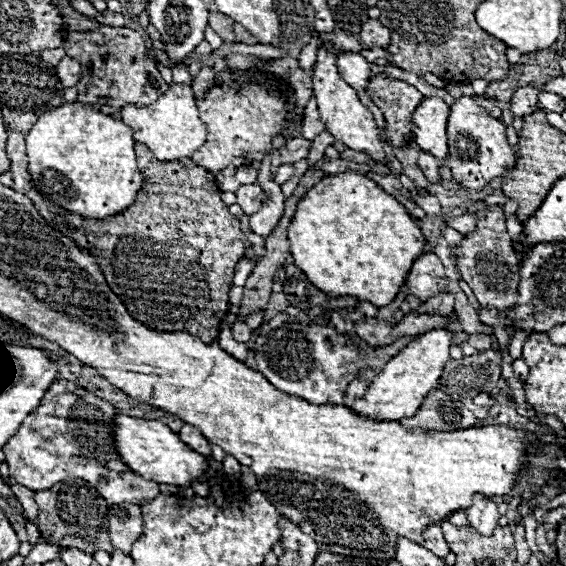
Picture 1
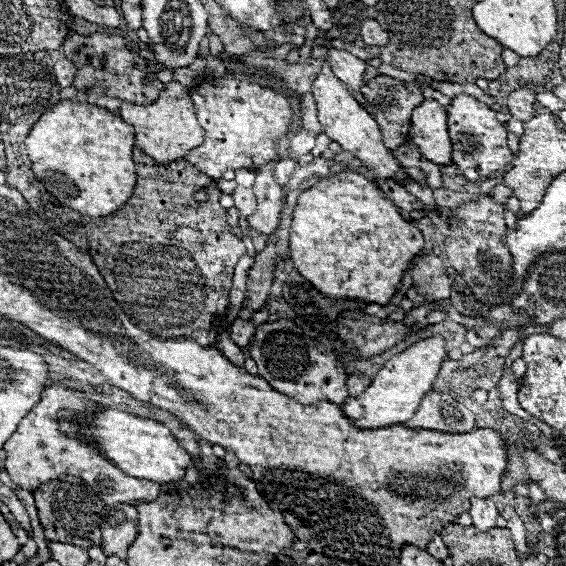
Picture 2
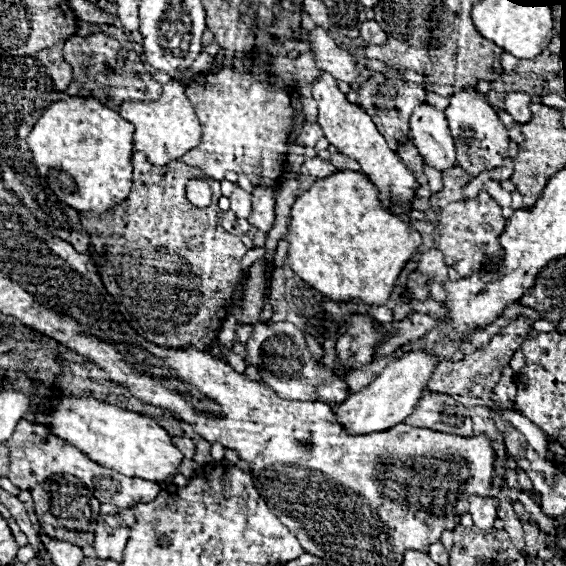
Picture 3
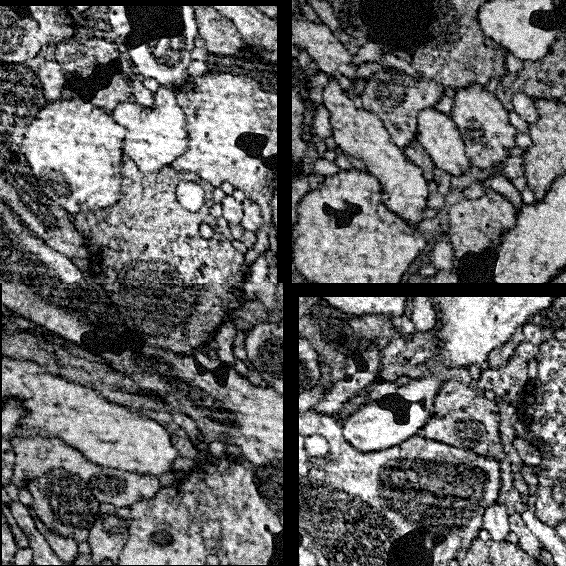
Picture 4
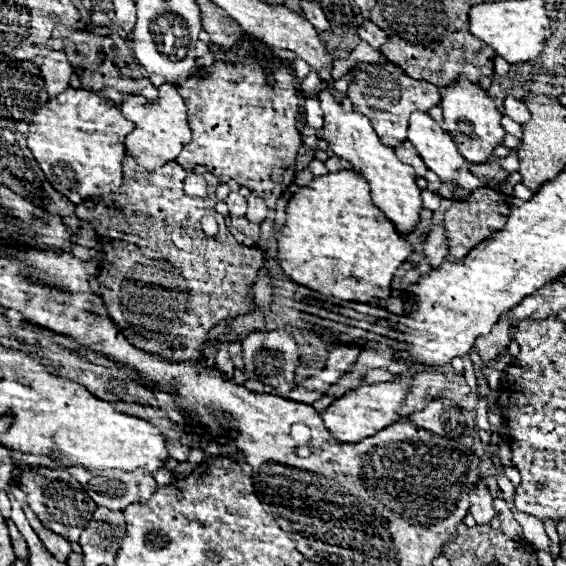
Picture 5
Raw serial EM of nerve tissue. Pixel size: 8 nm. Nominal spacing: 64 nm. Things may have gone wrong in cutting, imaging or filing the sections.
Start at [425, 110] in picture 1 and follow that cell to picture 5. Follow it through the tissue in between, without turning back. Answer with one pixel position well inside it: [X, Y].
[441, 155]

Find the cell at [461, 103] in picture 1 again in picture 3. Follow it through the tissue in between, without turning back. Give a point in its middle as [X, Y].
[482, 142]

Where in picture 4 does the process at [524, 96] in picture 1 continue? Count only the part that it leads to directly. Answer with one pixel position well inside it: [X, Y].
[524, 107]

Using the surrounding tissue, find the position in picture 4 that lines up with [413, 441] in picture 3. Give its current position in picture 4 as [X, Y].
[428, 454]

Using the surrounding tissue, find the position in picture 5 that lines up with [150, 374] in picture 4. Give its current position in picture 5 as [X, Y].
[148, 376]

